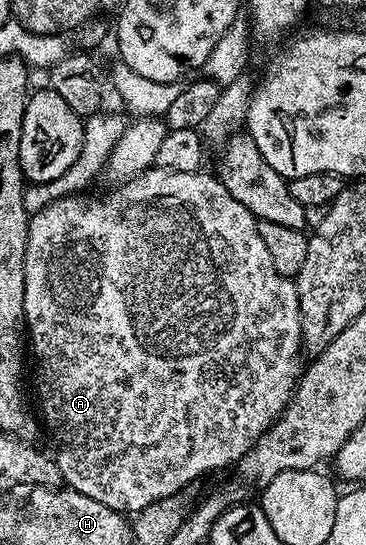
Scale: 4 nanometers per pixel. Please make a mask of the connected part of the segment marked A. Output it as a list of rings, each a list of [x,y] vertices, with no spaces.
[[[155,166],[111,187],[114,189],[99,200],[85,200],[82,194],[65,196],[29,217],[24,258],[24,314],[28,348],[34,351],[38,363],[34,368],[34,384],[38,387],[36,408],[45,431],[46,428],[50,431],[58,447],[53,457],[65,487],[88,494],[88,498],[96,498],[96,502],[104,502],[104,506],[123,514],[140,513],[160,498],[179,495],[185,484],[205,472],[237,465],[290,405],[296,381],[304,371],[298,285],[272,266],[253,214],[228,194],[217,175],[209,176],[208,172],[173,172]]]

